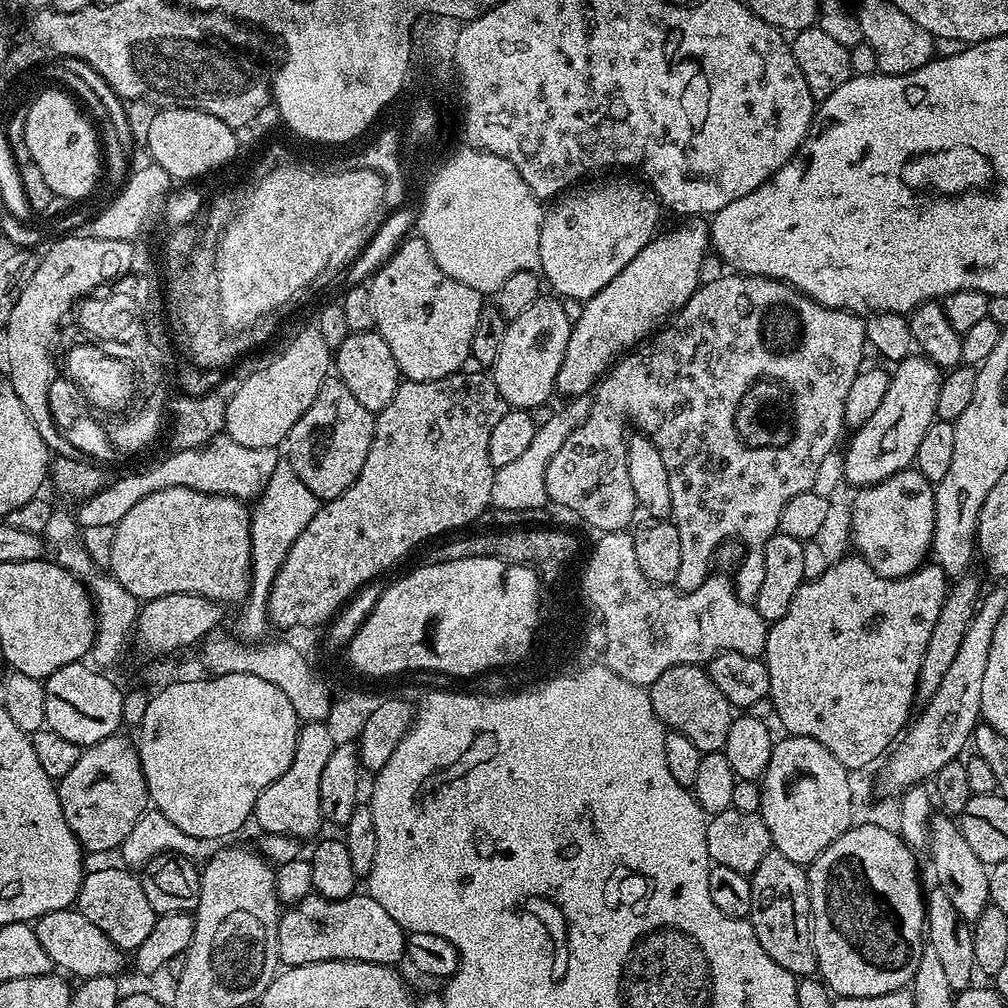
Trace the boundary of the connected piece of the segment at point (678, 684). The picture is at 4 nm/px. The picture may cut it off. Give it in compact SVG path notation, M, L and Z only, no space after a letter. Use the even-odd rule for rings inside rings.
M683 664L666 670L647 689L650 702L654 706L654 714L664 725L665 729L683 734L690 738L700 752L721 751L726 742L726 734L730 734L730 726L734 719L732 704L714 686L707 671L698 664Z

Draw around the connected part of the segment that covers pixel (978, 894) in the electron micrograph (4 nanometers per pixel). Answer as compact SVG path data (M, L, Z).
M947 814L933 815L928 825L928 838L930 841L930 853L932 852L932 868L936 871L935 883L946 890L950 902L962 914L962 918L969 922L975 922L978 914L988 908L988 869L989 865L983 864L966 846L966 838L960 832L960 825L953 817Z

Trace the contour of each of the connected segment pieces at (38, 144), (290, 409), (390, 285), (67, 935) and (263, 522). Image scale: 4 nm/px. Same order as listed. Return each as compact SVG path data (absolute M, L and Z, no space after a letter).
M63 90L52 92L37 91L26 113L26 147L30 149L30 158L38 162L42 174L49 184L53 196L65 196L72 202L78 202L96 188L96 179L102 176L102 148L98 143L98 132L93 121L82 111L81 105Z
M308 326L305 332L300 332L284 348L281 356L276 356L265 368L260 368L257 372L252 372L247 377L241 379L238 386L238 394L230 398L226 408L226 422L224 432L238 446L254 446L255 448L274 448L279 449L285 443L298 418L310 410L314 398L318 398L318 390L322 387L322 382L327 380L330 369L334 364L334 352L326 346L322 334L314 326Z
M419 234L403 239L389 260L373 272L367 286L374 301L375 331L390 346L390 354L394 354L394 362L398 362L404 380L426 382L446 378L469 363L478 314L486 307L485 297L474 286L466 286L466 282L458 282L456 277L442 271L438 262L434 262L434 254L430 254L430 246L426 246Z
M75 907L54 910L35 921L34 927L38 942L42 942L42 950L50 954L53 965L61 973L75 978L121 975L125 953L116 948L114 942L110 942L110 938L106 938L106 934L102 934L102 930L98 930L98 926L94 926L94 922L90 922L90 918L86 918Z
M286 458L277 459L274 473L257 497L251 511L251 592L256 589L256 576L268 576L272 568L281 568L276 560L285 561L286 554L297 541L298 534L310 524L320 505L317 497L298 478Z

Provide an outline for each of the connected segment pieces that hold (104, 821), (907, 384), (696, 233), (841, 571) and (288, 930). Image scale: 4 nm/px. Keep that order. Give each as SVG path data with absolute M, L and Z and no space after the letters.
M117 734L106 738L97 744L89 744L83 749L78 762L71 768L70 774L63 776L58 781L60 793L60 805L62 814L66 814L66 822L70 830L75 834L76 841L85 853L108 852L119 849L124 843L126 834L134 830L134 822L144 812L149 811L150 801L148 798L148 787L146 778L142 774L142 762L137 745L132 744L124 737L124 734Z
M913 354L907 360L899 361L891 369L886 395L882 397L878 410L874 410L874 415L866 418L864 425L851 433L852 441L849 442L848 449L844 452L844 476L850 483L856 484L855 486L877 484L894 474L898 474L904 468L913 467L918 454L918 442L922 442L922 434L926 434L926 430L936 419L941 379L941 369L920 354Z
M684 218L679 223L677 228L653 236L614 282L606 282L598 294L583 301L580 317L572 320L566 358L558 370L559 395L571 398L591 393L621 356L649 339L700 287L704 255L710 252L710 228L700 218Z
M849 554L845 560L829 563L824 574L813 580L805 580L798 594L794 594L794 602L790 602L790 610L782 614L782 618L771 621L763 661L770 674L770 690L768 696L772 702L775 719L780 719L783 730L789 736L805 736L814 738L814 742L822 742L838 762L849 770L864 768L879 761L897 743L898 737L909 727L913 715L912 704L916 700L916 683L918 670L922 670L922 654L926 654L926 642L930 642L930 634L934 630L934 622L938 622L938 610L942 610L942 602L946 595L946 577L935 562L925 562L908 576L879 576L865 560L855 554Z
M313 894L281 911L276 954L279 963L284 966L302 966L331 960L353 960L396 966L399 965L399 960L405 959L405 937L404 928L398 926L398 922L394 922L394 918L390 918L390 914L386 914L386 910L382 910L382 906L378 906L378 902L374 902L370 895L353 894L341 900L331 900Z

